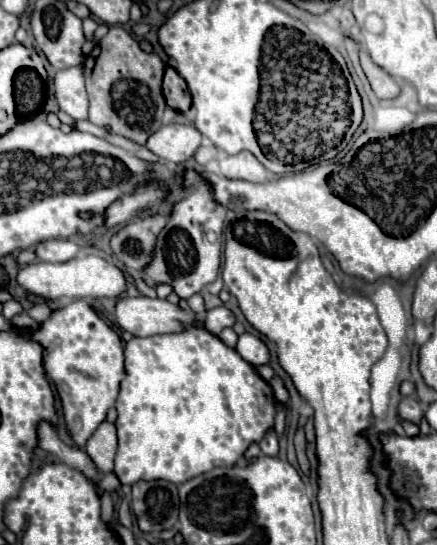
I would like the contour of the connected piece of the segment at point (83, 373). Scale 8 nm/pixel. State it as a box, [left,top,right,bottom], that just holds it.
[31,302,125,444]

